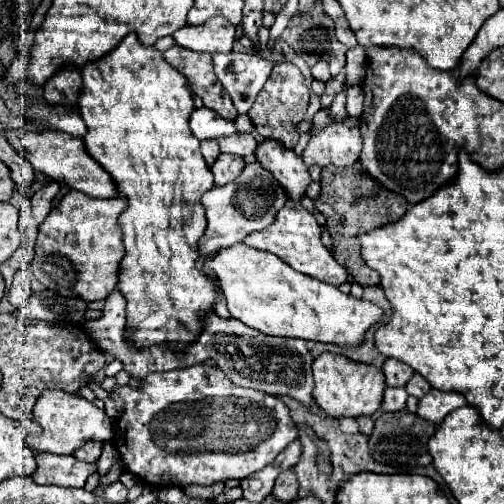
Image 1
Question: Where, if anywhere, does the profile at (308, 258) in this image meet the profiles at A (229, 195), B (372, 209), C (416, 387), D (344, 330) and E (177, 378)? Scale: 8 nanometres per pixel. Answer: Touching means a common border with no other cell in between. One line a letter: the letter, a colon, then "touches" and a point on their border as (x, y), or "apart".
A: touches (267, 226)
B: touches (339, 262)
C: apart
D: touches (289, 264)
E: apart

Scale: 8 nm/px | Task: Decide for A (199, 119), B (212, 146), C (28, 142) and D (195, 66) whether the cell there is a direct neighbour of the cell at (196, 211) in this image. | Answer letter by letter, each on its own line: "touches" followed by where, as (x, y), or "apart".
A: touches (190, 127)
B: touches (203, 156)
C: touches (101, 166)
D: touches (179, 73)

